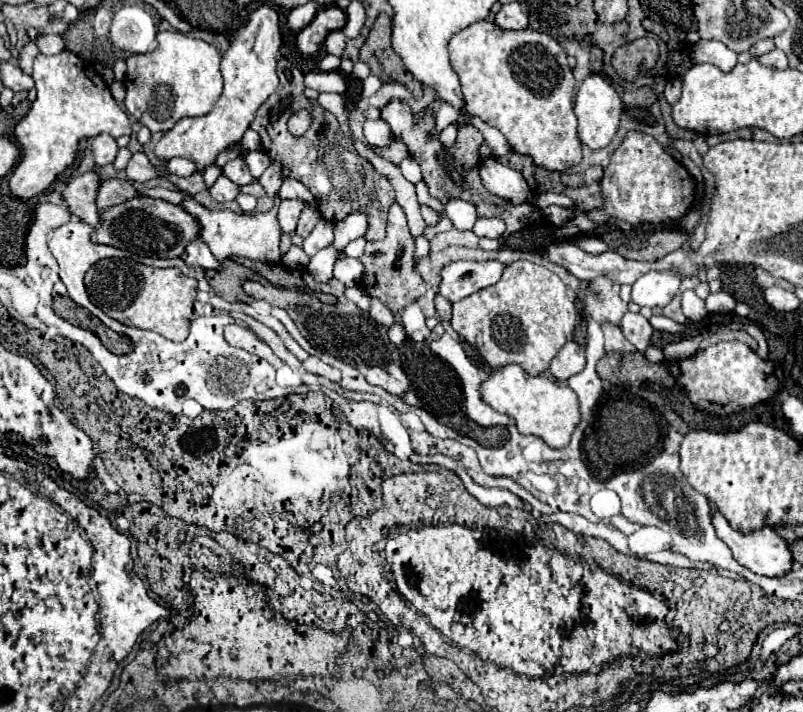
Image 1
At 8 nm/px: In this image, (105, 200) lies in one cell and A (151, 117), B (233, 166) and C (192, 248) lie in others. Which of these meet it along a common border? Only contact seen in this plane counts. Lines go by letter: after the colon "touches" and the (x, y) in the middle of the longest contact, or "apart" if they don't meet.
A: apart
B: apart
C: apart

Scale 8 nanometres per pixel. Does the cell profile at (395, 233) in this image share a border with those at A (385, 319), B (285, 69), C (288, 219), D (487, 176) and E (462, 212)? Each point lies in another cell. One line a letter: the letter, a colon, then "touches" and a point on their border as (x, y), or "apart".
A: touches (383, 304)
B: touches (386, 225)
C: apart
D: apart
E: apart

